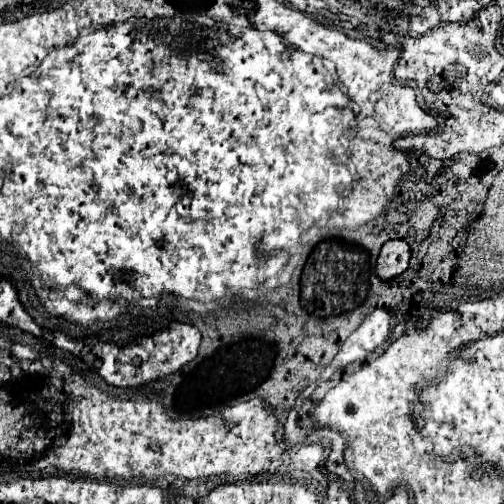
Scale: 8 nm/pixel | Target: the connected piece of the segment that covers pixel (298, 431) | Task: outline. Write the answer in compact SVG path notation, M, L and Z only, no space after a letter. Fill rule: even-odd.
M290 411L284 424L283 438L291 443L301 442L306 431L303 430L297 419L299 418L297 411Z

